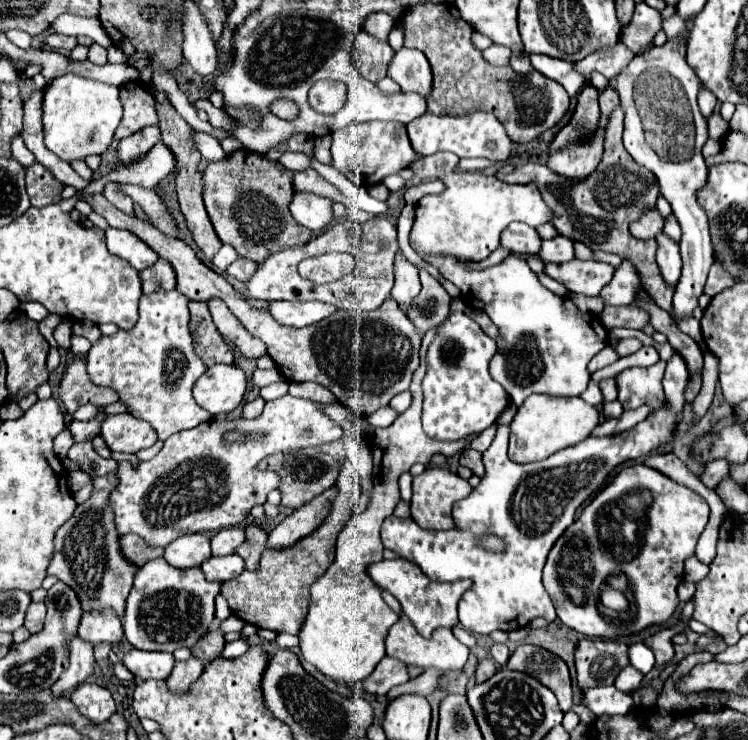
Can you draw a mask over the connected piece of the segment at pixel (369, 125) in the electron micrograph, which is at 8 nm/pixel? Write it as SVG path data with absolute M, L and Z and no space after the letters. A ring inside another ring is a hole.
M363 122L363 124L349 124L347 128L341 128L331 134L331 166L345 174L351 182L359 186L375 186L385 176L397 174L405 168L409 168L415 160L423 158L417 154L409 142L407 130L403 124L393 122Z

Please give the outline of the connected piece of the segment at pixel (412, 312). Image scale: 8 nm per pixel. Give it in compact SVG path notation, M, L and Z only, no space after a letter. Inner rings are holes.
M421 268L419 276L421 276L423 288L419 296L415 296L415 300L407 308L403 308L403 312L417 326L417 330L425 334L427 330L439 326L449 316L451 296L443 290L443 286L427 270Z

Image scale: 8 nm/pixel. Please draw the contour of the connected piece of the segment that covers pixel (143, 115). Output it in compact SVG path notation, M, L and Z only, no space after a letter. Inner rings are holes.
M129 82L119 88L119 98L123 104L123 120L115 132L115 140L123 140L143 126L157 124L155 100L151 92L141 82Z

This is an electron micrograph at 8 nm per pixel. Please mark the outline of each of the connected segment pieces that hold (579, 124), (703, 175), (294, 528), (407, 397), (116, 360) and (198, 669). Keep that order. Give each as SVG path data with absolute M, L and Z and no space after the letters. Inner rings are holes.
M585 86L579 92L575 114L573 114L571 122L563 130L559 130L559 134L555 136L555 140L551 144L551 152L563 148L569 142L585 140L587 136L591 136L597 130L597 124L599 124L597 98L599 98L599 90L593 86Z
M685 30L679 38L667 40L659 48L649 46L643 54L637 54L615 80L611 80L611 86L617 88L621 96L621 108L625 112L623 144L633 160L657 176L661 196L671 204L683 230L679 242L683 274L673 294L673 314L677 318L693 314L699 304L697 298L703 294L707 272L713 264L707 214L697 202L697 192L707 182L707 166L701 156L701 148L707 140L707 120L701 116L697 106L701 82L685 62L687 38L689 30Z
M329 488L329 490L321 492L319 496L315 496L311 502L297 508L291 516L287 516L281 524L277 524L269 532L267 546L285 548L289 544L295 544L303 536L309 536L313 530L317 530L317 526L321 526L321 522L327 518L335 494L337 494L337 490Z
M405 390L405 392L401 392L401 394L397 394L391 402L389 402L389 406L391 408L395 408L397 412L405 412L409 406L411 406L411 392L409 390Z
M153 292L141 296L139 320L131 330L119 330L113 336L101 336L87 354L87 372L93 384L117 392L127 412L151 424L159 440L189 430L213 416L199 408L191 396L195 380L205 374L207 366L193 352L189 330L189 298L181 292Z
M191 656L185 662L175 662L175 668L171 672L171 676L167 678L167 686L171 692L185 692L189 690L189 686L201 676L205 668L205 660Z

